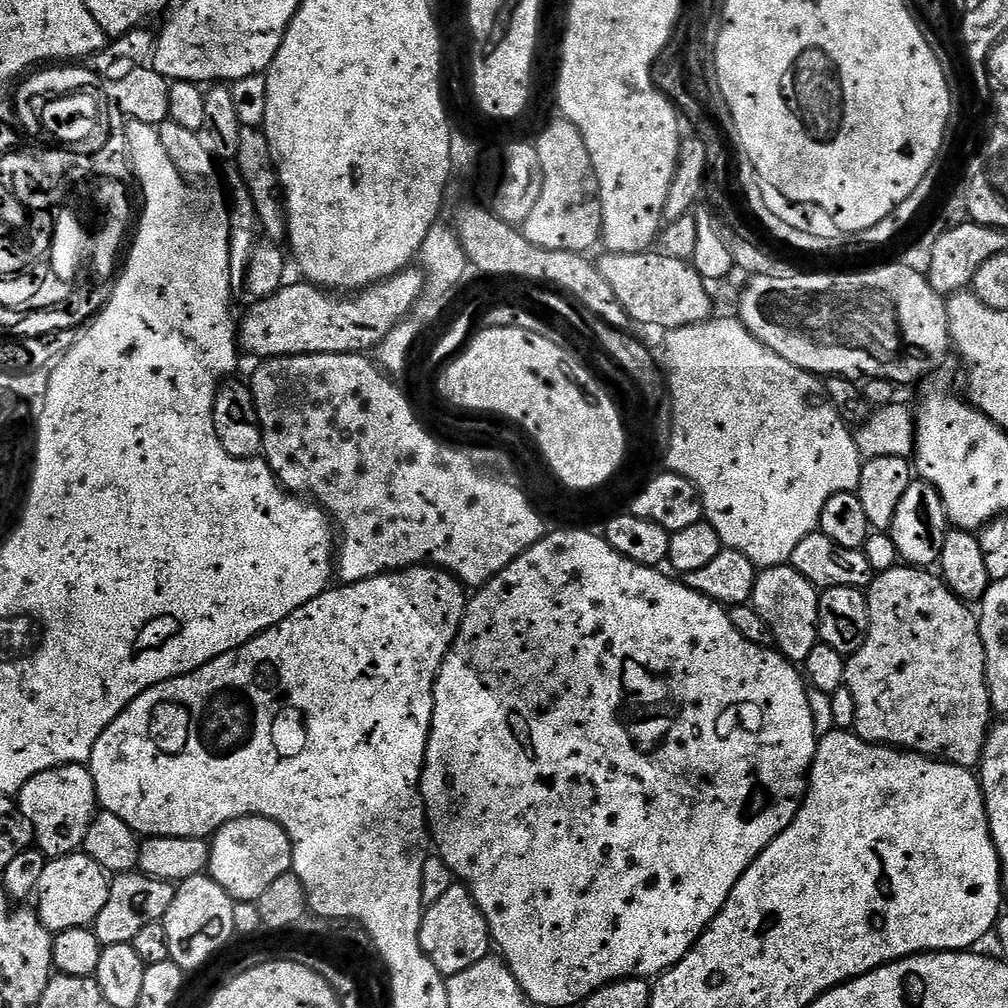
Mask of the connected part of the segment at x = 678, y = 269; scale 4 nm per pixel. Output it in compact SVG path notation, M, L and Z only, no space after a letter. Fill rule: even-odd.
M659 250L634 254L605 251L603 255L598 260L600 273L606 278L610 290L614 290L614 298L618 298L622 310L626 310L629 321L636 323L637 320L652 328L671 330L713 319L709 285L689 261L670 258Z

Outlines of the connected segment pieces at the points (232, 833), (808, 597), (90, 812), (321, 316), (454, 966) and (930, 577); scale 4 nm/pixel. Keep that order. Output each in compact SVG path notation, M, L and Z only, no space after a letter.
M243 816L226 822L226 826L211 837L207 875L218 882L218 886L222 886L233 901L255 902L262 890L274 882L274 878L291 871L292 843L286 830L282 830L282 826L270 818Z
M791 563L779 564L773 568L765 568L757 575L750 603L762 622L766 622L776 651L793 664L803 665L804 660L810 658L810 650L814 650L820 640L820 592L816 585L798 574L798 570L794 570Z
M63 764L42 774L34 774L18 793L22 814L32 823L32 839L35 847L46 858L68 856L83 845L86 830L96 817L98 801L91 771L83 764Z
M409 266L403 268L398 274L394 274L388 280L381 280L378 284L372 284L368 288L362 288L355 294L329 294L325 289L316 287L315 284L307 282L299 282L300 284L292 284L292 282L285 283L283 288L278 289L274 294L270 294L264 300L256 300L253 303L253 308L245 314L244 317L239 317L238 320L238 344L241 349L244 348L252 356L260 356L261 361L273 360L275 356L305 356L305 354L350 354L351 352L359 352L361 354L368 354L379 349L381 341L384 340L386 334L390 330L394 330L394 326L405 319L419 305L422 297L426 292L426 276L419 267Z
M454 882L450 890L438 898L438 902L425 907L424 920L420 923L420 945L424 956L434 962L436 969L445 978L462 974L462 970L470 970L470 966L489 959L488 923L463 884Z
M895 566L879 573L866 589L868 609L870 610L870 630L866 634L866 642L857 652L851 653L846 660L846 674L844 682L854 694L854 706L856 707L855 733L872 744L895 746L909 752L919 752L922 756L931 756L937 760L944 760L947 764L957 764L963 768L975 769L984 754L984 743L988 740L990 721L994 716L994 709L988 695L988 675L984 669L984 647L980 637L980 621L977 613L972 612L967 603L959 600L947 586L943 579L935 571L911 566Z

